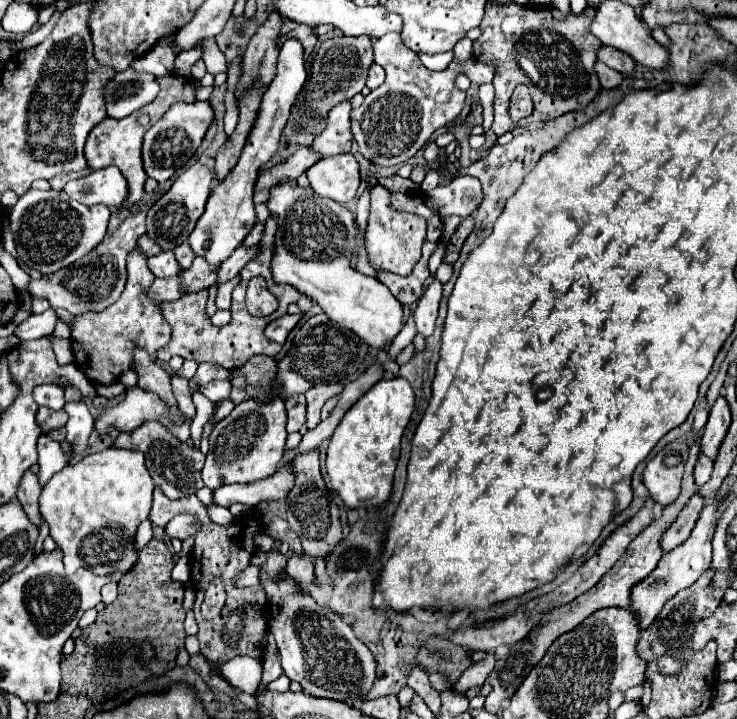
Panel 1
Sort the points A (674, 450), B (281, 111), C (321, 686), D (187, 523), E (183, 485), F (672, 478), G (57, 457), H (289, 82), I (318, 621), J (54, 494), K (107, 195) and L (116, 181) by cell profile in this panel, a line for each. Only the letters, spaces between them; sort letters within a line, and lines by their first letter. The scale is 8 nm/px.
A F
B H
C I
D
E
G
J
K L

